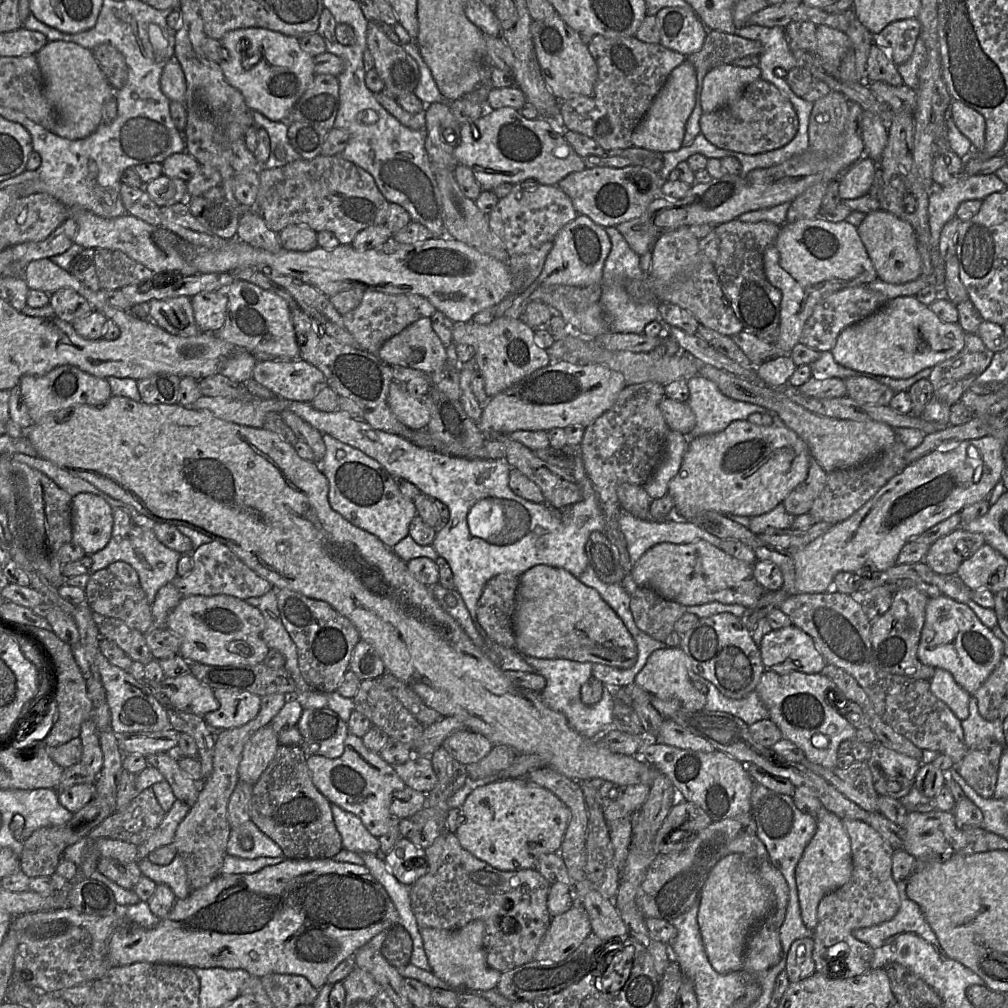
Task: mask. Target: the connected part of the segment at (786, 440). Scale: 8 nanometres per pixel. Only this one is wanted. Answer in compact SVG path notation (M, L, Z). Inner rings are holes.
M737 420L721 432L689 437L681 467L668 487L667 494L675 503L675 516L670 519L693 522L705 511L745 517L768 513L778 504L783 504L789 493L807 478L810 460L811 454L805 442L785 425L758 426L747 420Z

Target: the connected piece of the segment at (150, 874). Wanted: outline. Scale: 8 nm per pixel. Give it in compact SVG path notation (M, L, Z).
M179 854L167 865L154 864L145 858L138 861L141 874L153 880L156 884L165 884L171 888L176 899L184 899L191 893L186 865Z

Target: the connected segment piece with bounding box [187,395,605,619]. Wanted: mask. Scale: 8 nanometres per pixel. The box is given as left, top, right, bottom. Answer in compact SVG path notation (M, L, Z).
M203 395L187 408L206 409L222 420L254 428L263 428L269 412L280 414L283 410L290 410L322 434L328 434L373 458L394 479L404 479L431 499L444 503L450 518L447 524L437 529L432 546L449 564L455 590L473 619L486 583L499 574L521 576L534 566L547 565L563 568L578 578L588 565L585 545L590 534L605 529L605 519L580 453L571 475L581 489L582 499L571 506L555 508L517 496L509 487L512 467L505 458L471 459L422 448L404 437L375 429L363 419L354 419L340 409L320 411L310 402L277 396L272 399L253 397L251 400L236 400Z

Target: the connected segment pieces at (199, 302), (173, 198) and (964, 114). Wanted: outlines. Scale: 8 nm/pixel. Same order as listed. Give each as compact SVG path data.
M219 291L199 292L191 297L195 322L202 332L214 332L223 327L228 299Z
M162 174L144 185L151 200L159 207L170 206L178 202L187 204L186 181Z
M952 101L950 114L959 130L973 144L974 153L982 153L985 147L986 130L984 116L959 101Z

